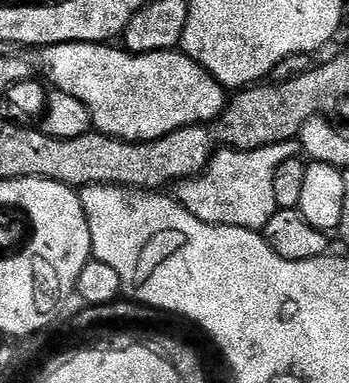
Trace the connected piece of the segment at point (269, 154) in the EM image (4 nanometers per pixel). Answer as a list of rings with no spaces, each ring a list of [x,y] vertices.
[[[296,139],[246,151],[221,148],[208,160],[208,166],[201,174],[193,175],[179,184],[178,201],[186,210],[194,213],[198,221],[260,231],[278,209],[274,201],[275,170],[282,162],[297,158],[301,151],[301,142]]]

